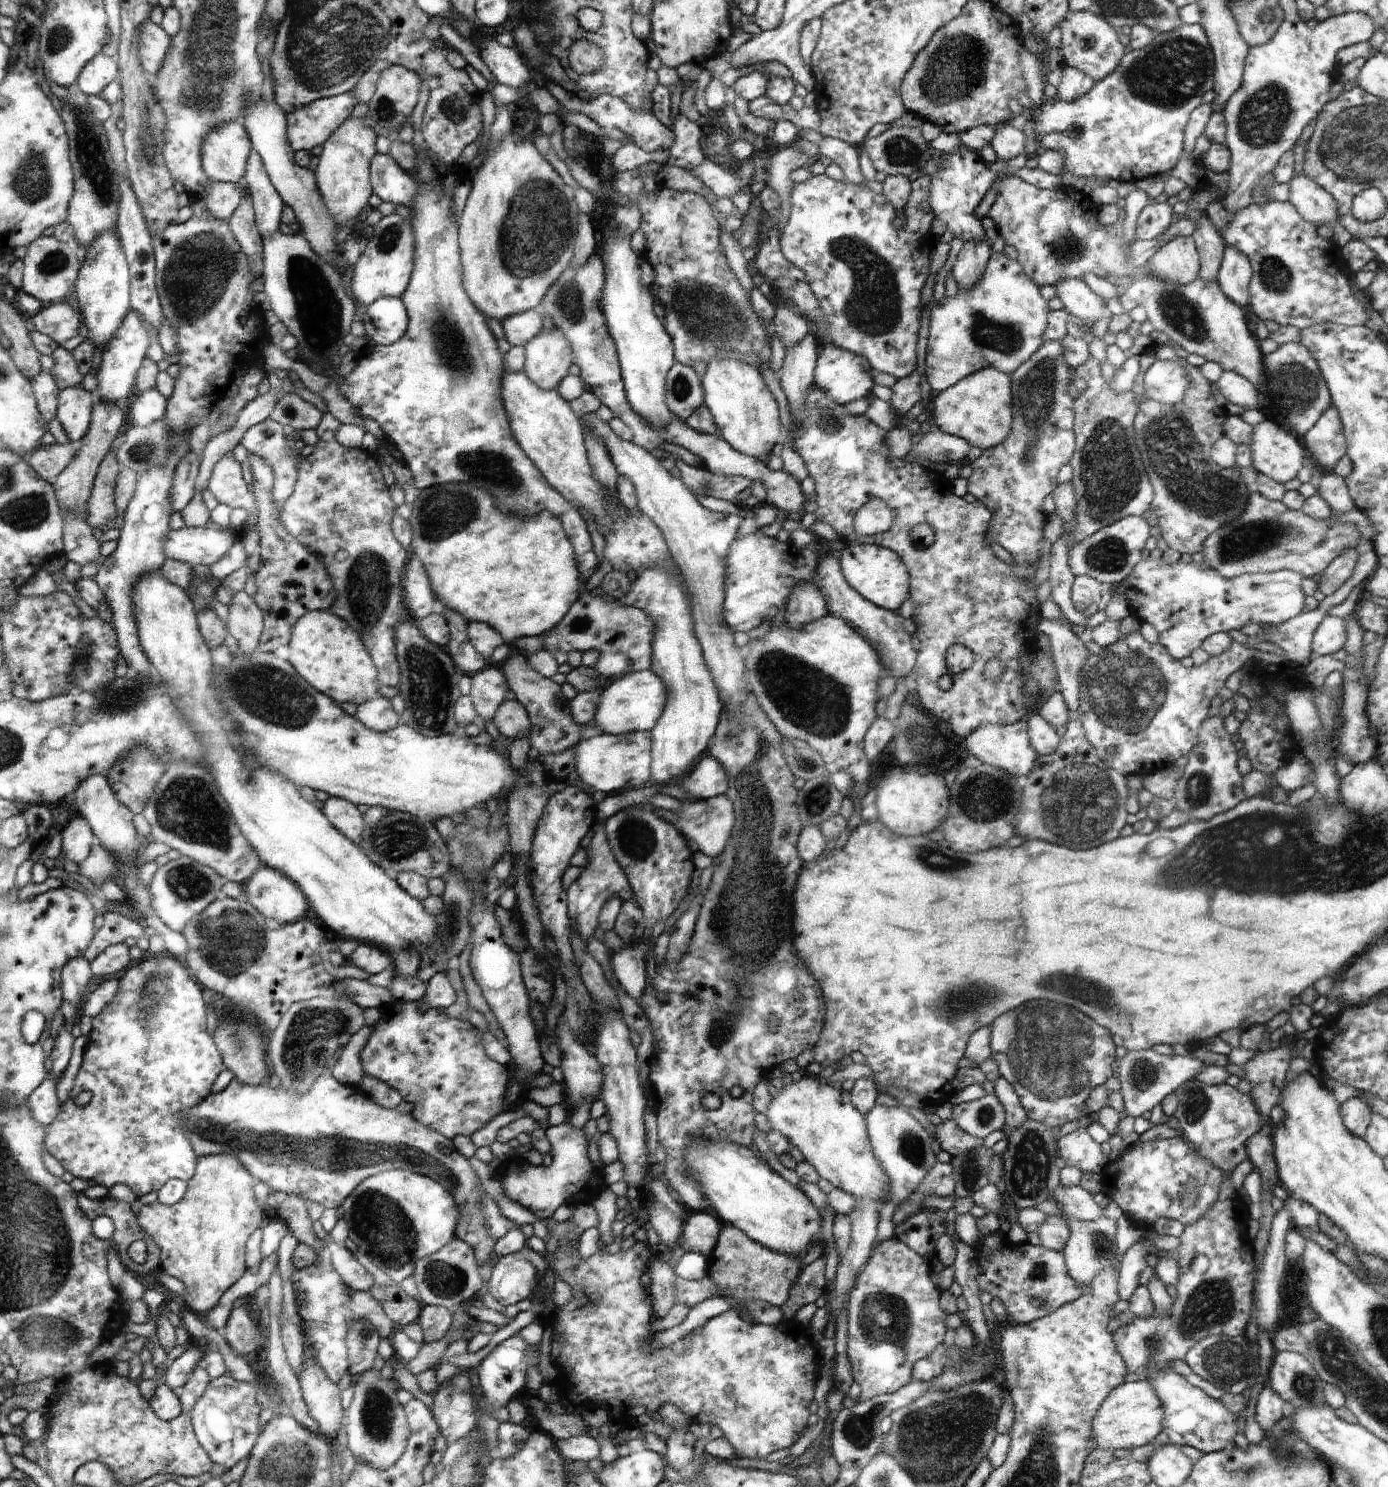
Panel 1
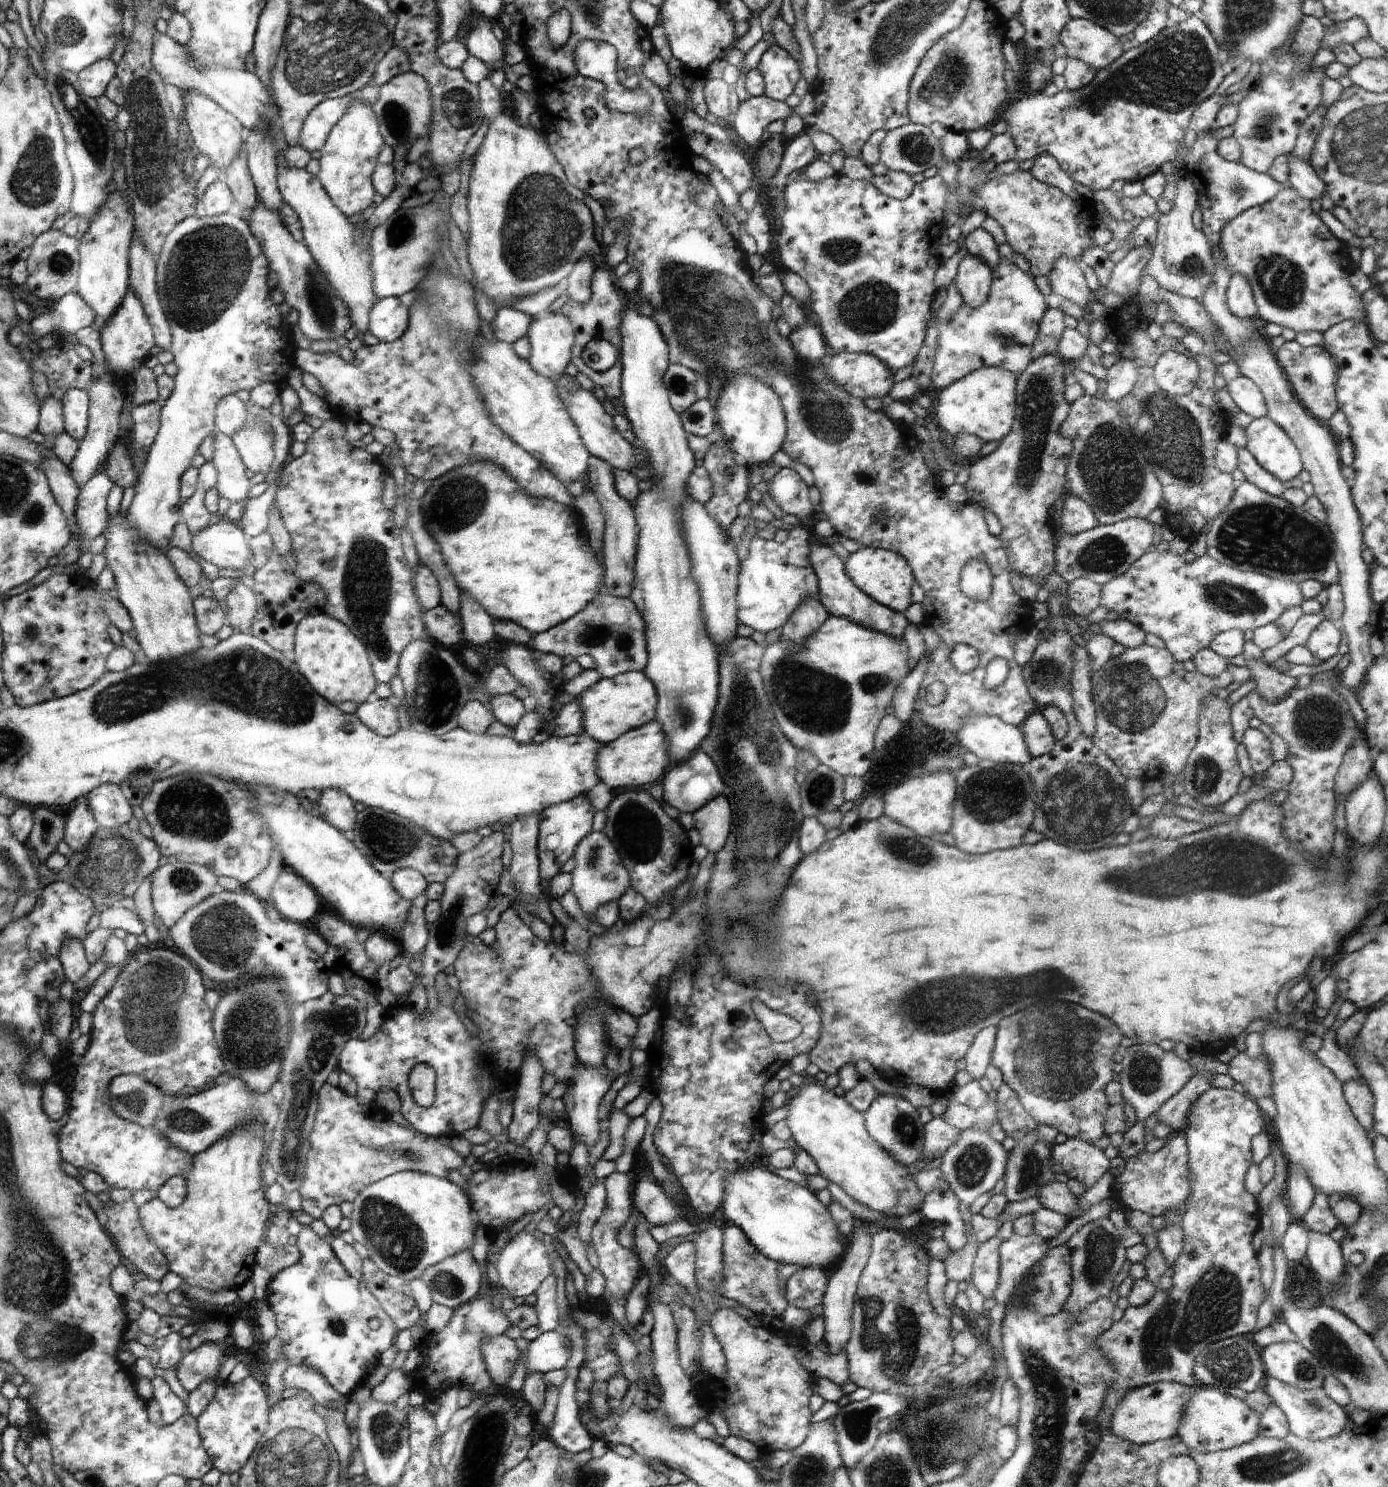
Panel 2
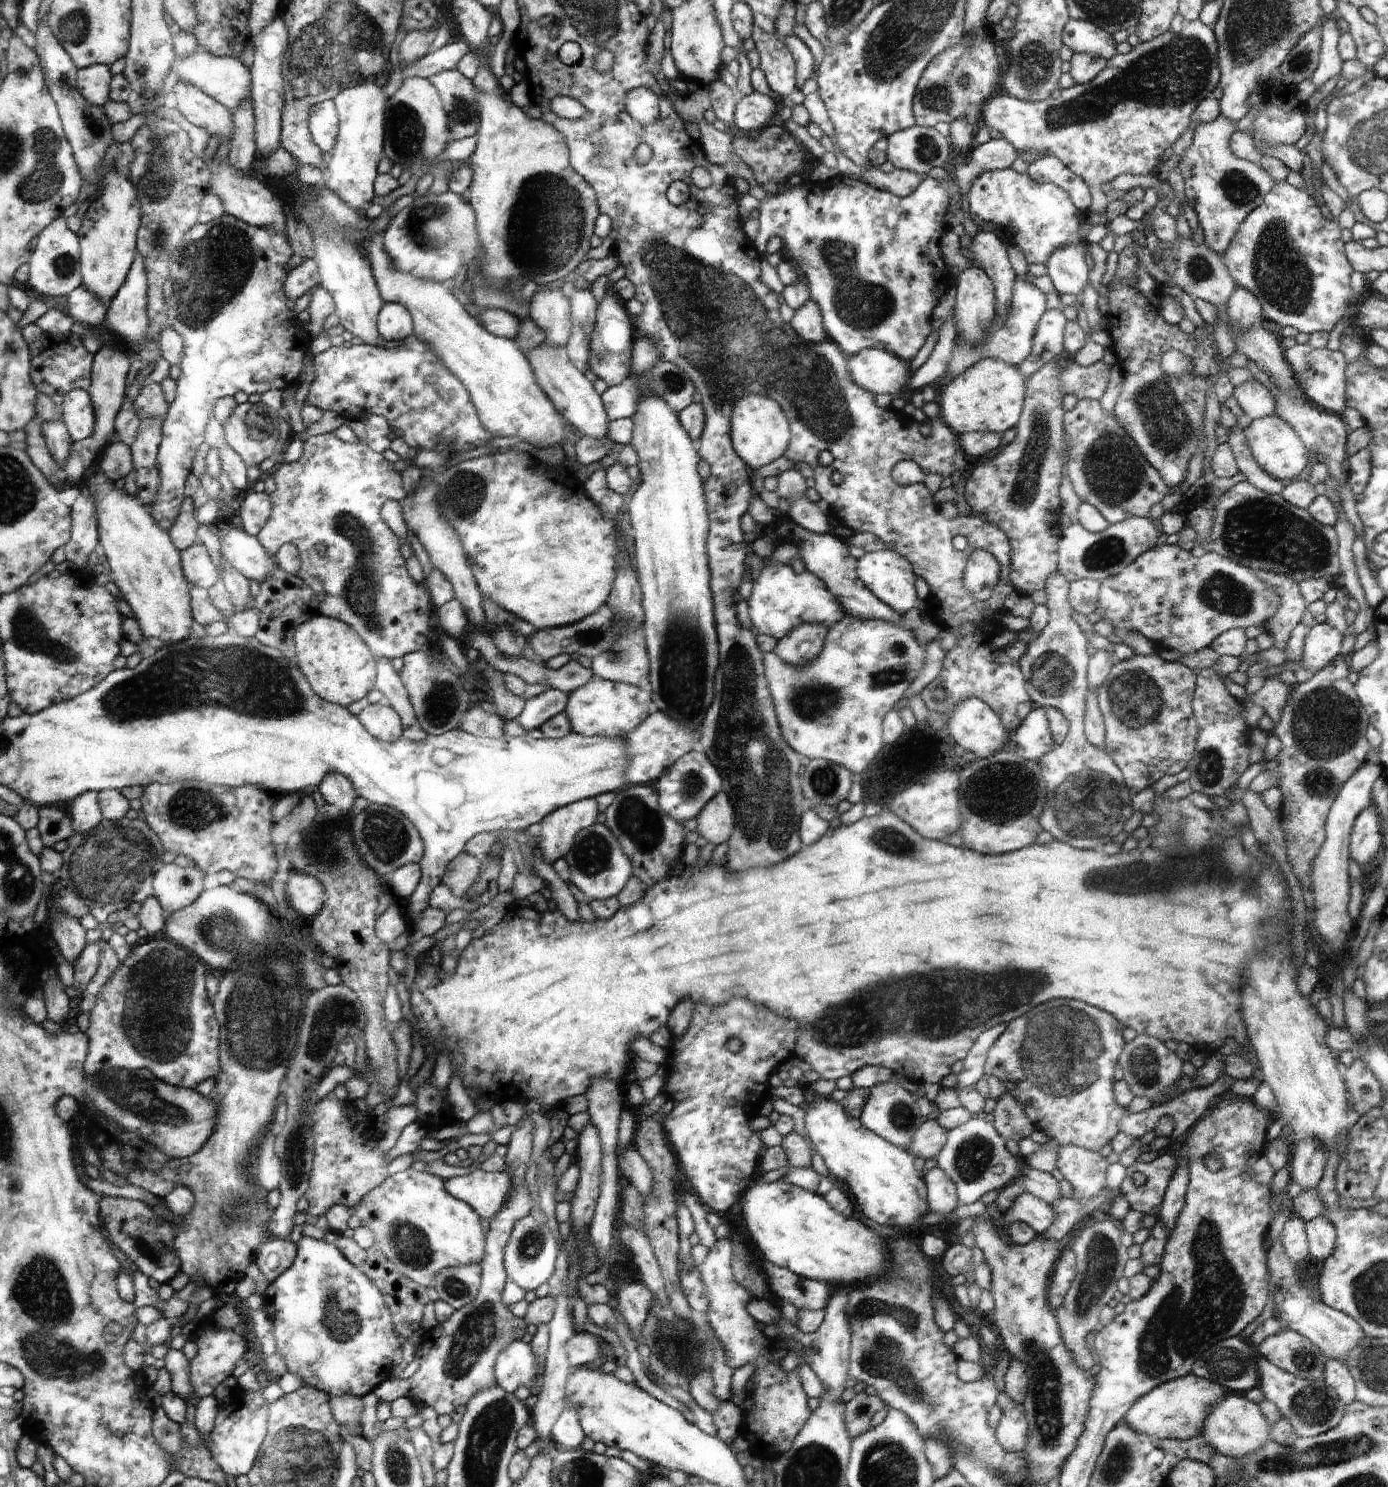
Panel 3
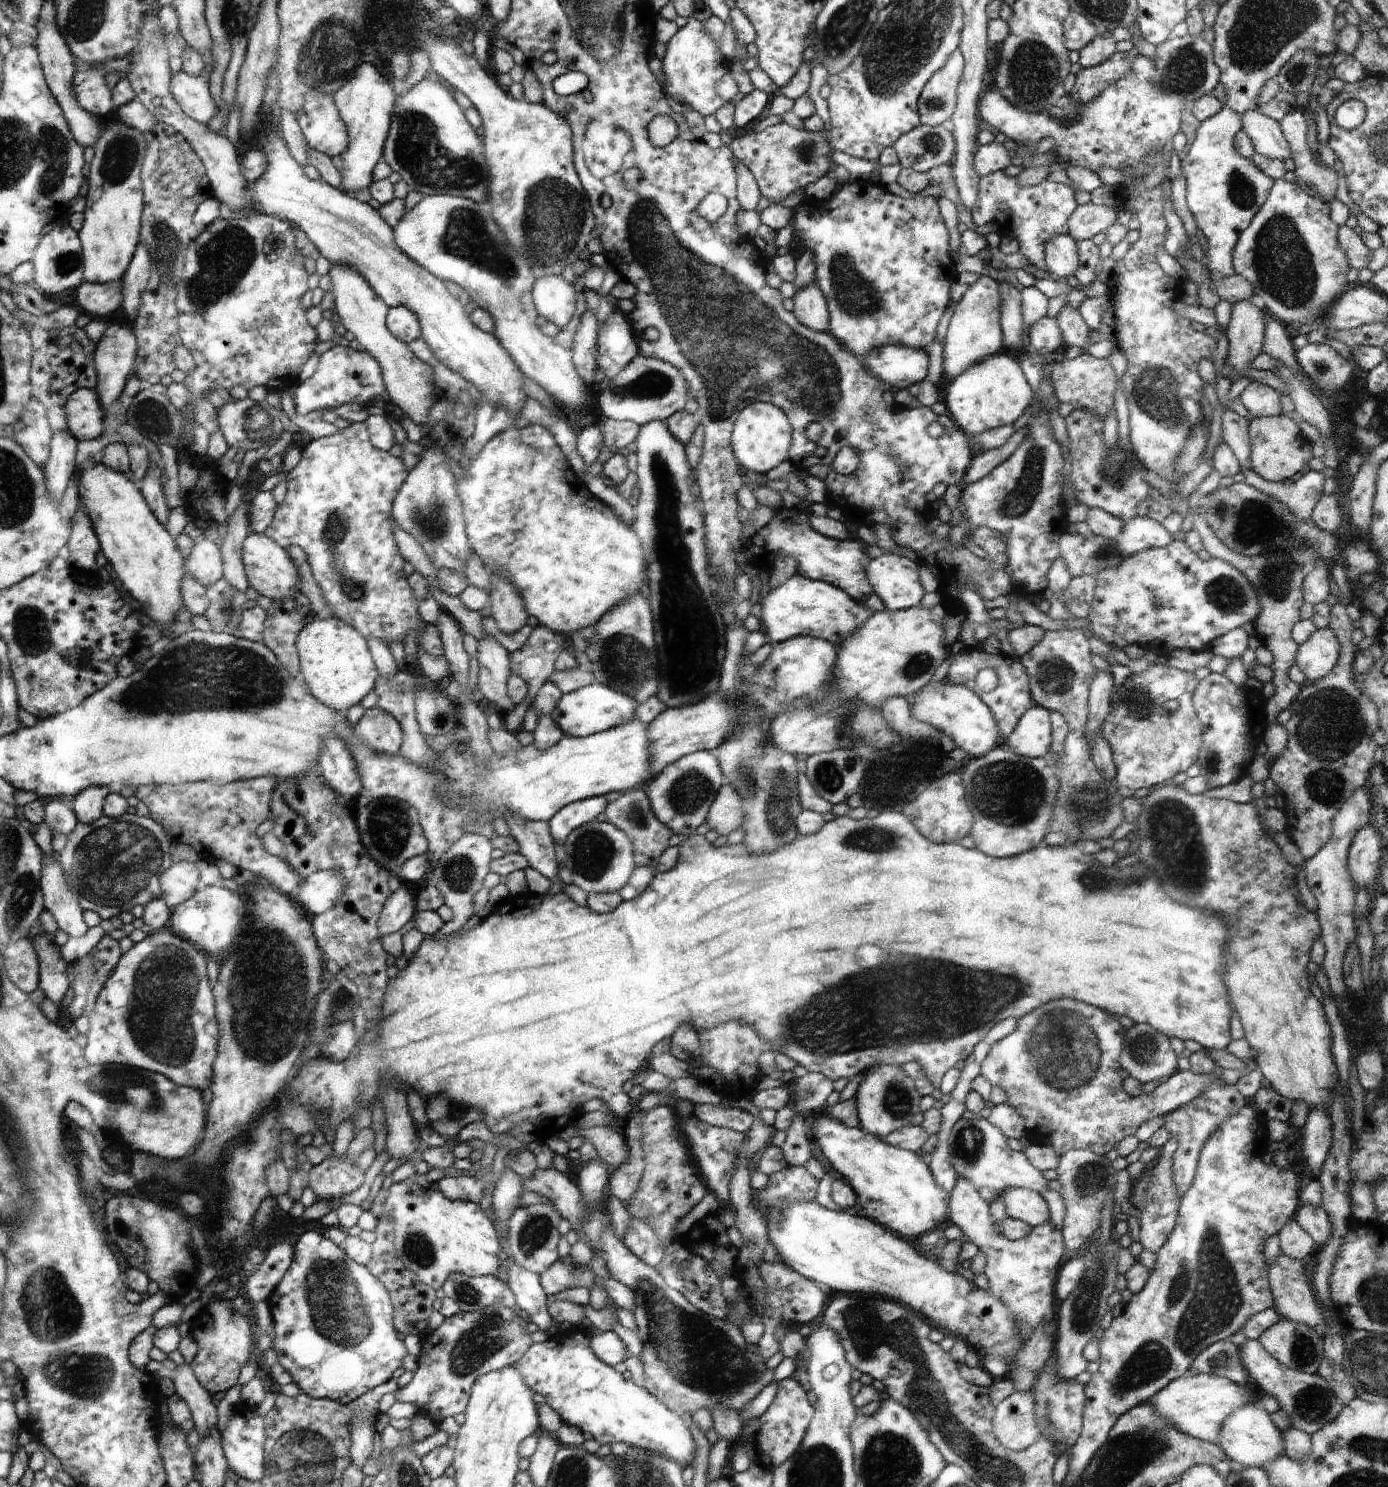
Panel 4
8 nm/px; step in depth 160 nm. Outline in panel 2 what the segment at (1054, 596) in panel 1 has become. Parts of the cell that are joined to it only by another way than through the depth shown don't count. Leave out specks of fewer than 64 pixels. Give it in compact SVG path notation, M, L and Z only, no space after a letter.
M1070 493L1064 500L1062 515L1058 517L1056 524L1060 526L1062 532L1070 534L1070 536L1076 536L1076 534L1099 526L1091 513L1092 510L1088 508L1086 502Z

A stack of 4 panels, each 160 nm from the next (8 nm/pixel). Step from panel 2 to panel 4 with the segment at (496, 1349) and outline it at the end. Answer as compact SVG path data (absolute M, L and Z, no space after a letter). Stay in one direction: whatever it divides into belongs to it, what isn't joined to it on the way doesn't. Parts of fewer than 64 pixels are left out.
M575 1329L566 1334L556 1336L530 1346L522 1358L518 1358L512 1368L516 1368L522 1376L522 1380L530 1390L536 1390L546 1399L546 1404L554 1410L565 1423L576 1426L582 1433L592 1434L593 1440L600 1445L624 1443L628 1447L650 1450L658 1456L664 1456L674 1462L686 1462L692 1460L692 1454L696 1452L696 1446L692 1439L691 1431L661 1399L656 1398L644 1388L638 1388L636 1384L622 1378L618 1370L608 1366L598 1358L590 1348L590 1337L584 1331Z

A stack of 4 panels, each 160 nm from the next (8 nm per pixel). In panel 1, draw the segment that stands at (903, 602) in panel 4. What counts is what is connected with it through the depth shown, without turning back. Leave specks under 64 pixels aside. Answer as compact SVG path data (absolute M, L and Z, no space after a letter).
M868 543L856 546L846 544L841 549L839 561L846 582L876 606L894 611L909 598L910 575L905 562L893 550Z

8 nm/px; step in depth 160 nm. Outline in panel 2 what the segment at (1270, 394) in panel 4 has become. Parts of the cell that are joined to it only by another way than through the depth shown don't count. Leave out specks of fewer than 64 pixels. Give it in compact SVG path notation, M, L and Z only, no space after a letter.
M1239 375L1234 380L1230 380L1226 388L1242 413L1249 415L1252 419L1267 417L1266 402L1262 398L1258 386L1252 380Z

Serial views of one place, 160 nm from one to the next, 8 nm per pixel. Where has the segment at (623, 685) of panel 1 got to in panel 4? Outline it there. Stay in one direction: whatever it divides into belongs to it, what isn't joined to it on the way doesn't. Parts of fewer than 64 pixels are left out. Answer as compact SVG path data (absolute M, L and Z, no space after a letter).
M595 681L589 686L563 694L554 714L550 714L550 717L564 730L564 735L588 737L632 722L636 719L638 706L638 702L630 694L622 694L620 690L614 690L613 687L603 686Z

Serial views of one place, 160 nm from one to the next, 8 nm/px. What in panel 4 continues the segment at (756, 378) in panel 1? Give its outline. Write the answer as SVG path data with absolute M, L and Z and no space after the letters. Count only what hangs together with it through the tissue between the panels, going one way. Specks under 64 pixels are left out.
M767 401L752 402L738 414L732 434L734 455L748 472L768 473L788 457L792 432L788 418L779 407Z

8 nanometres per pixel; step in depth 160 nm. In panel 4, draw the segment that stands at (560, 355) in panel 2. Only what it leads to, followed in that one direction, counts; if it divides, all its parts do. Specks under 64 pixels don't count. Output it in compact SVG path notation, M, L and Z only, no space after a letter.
M546 276L540 278L533 286L533 303L538 314L554 322L560 330L568 325L576 308L576 284L570 284L563 276Z

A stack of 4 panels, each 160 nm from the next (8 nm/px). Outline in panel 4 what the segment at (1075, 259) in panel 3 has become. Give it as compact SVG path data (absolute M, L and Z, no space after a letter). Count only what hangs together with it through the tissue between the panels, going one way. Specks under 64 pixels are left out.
M1069 235L1054 236L1045 248L1046 270L1059 276L1059 280L1067 280L1074 276L1080 266L1078 242Z

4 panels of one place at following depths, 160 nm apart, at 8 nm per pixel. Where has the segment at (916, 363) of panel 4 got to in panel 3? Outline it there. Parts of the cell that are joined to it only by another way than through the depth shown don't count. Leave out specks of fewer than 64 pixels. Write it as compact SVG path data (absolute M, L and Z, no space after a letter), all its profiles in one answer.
M863 349L846 360L846 370L850 380L862 390L875 396L891 394L894 398L908 390L912 374L908 364L886 350Z

